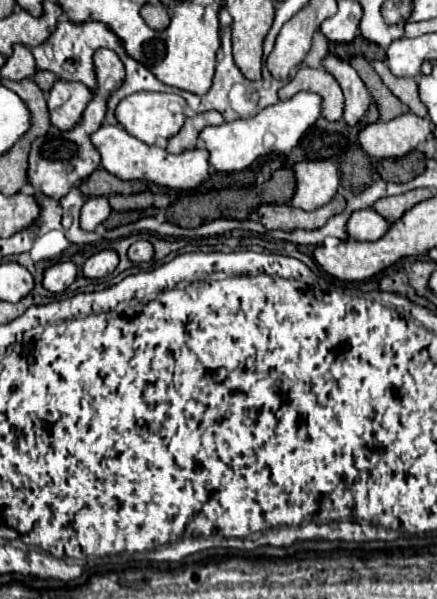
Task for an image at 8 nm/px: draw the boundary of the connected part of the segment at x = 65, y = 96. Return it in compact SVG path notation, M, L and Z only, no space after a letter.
M58 80L48 92L50 120L60 130L70 130L82 120L82 110L90 102L90 88L82 82Z

